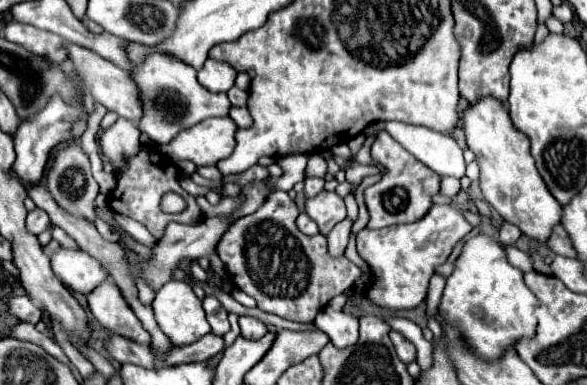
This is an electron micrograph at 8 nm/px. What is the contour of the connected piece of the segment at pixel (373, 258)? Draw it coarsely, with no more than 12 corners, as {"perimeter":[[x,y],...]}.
{"perimeter":[[468,193],[416,223],[362,229],[358,253],[388,309],[426,299],[434,269],[472,231]]}

